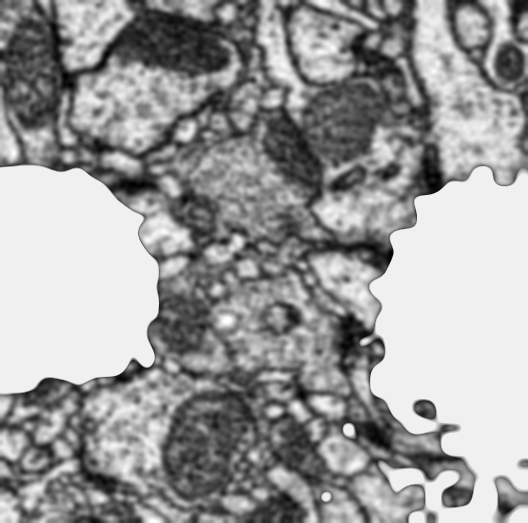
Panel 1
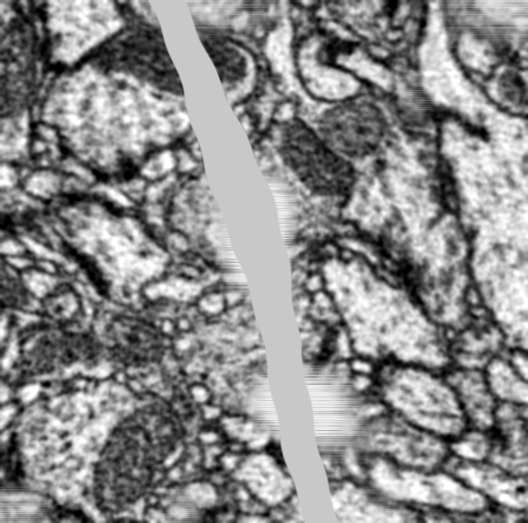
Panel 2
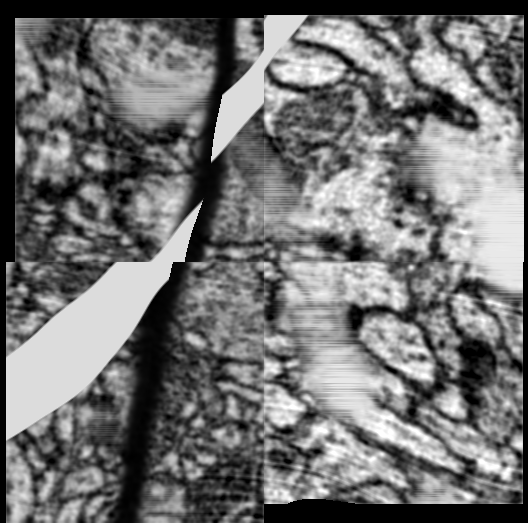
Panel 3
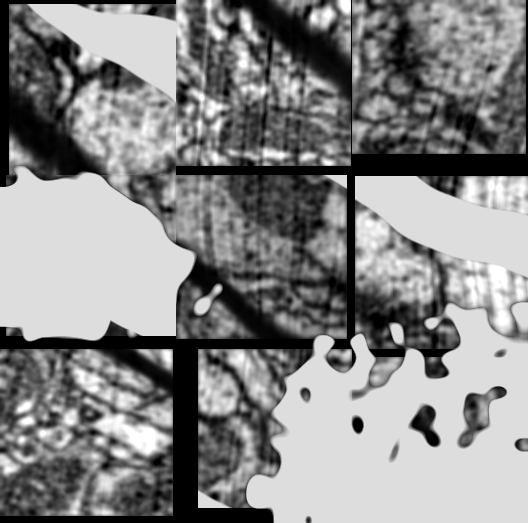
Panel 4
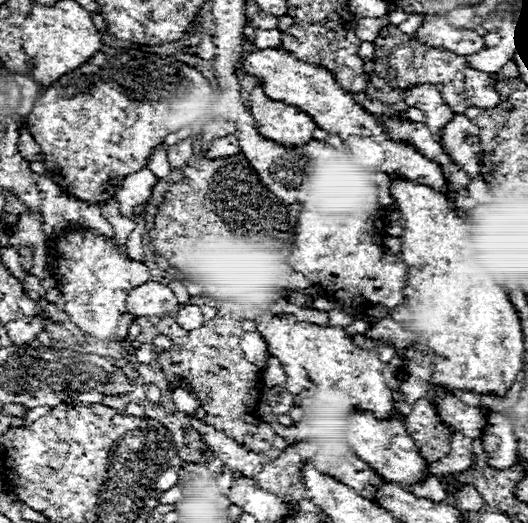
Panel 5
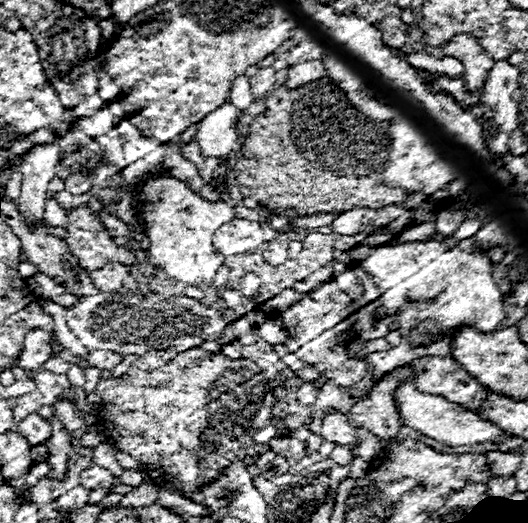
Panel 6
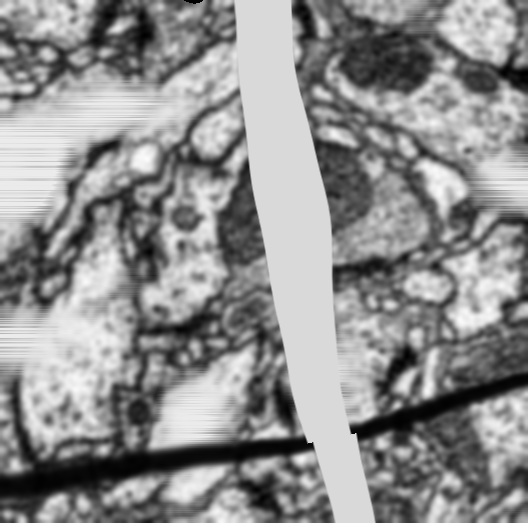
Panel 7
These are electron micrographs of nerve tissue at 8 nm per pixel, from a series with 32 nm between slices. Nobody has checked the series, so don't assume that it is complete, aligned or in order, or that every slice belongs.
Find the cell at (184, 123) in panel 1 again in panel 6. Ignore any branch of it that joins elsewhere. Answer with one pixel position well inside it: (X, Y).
(218, 135)

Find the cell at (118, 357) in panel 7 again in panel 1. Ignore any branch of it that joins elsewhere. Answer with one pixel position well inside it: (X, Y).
(480, 128)

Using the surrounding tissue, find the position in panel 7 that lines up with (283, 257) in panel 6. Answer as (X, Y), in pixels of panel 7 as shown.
(384, 308)

